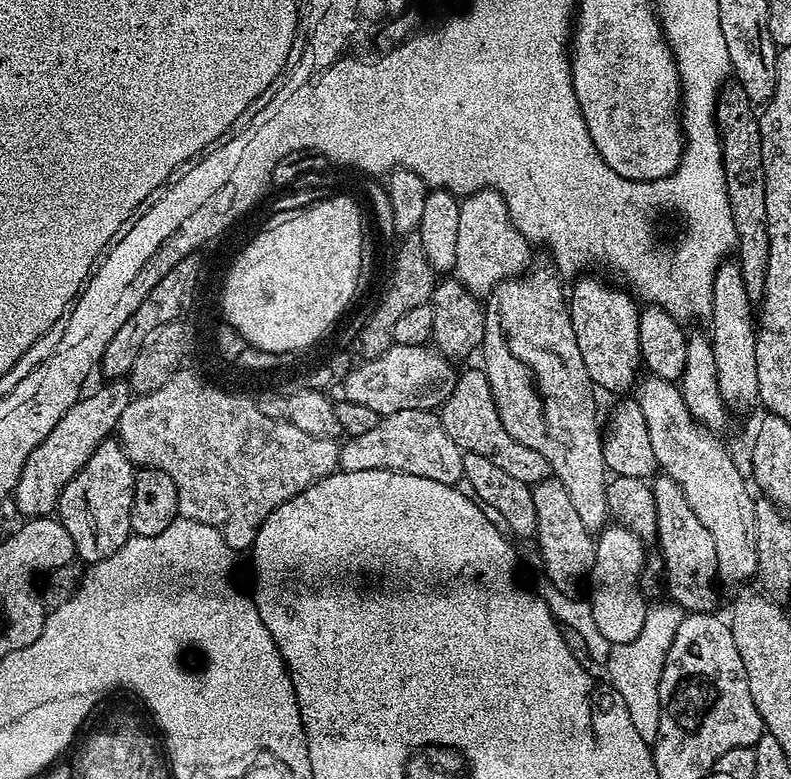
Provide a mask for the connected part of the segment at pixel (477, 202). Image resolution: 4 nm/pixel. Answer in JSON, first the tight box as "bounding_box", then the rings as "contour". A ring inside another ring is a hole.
{"bounding_box":[454,188,531,298],"contour":[[[483,188],[481,192],[460,200],[458,258],[454,276],[466,286],[466,290],[481,298],[487,297],[500,281],[513,279],[529,267],[531,250],[528,239],[512,225],[508,203],[502,194],[493,188]]]}

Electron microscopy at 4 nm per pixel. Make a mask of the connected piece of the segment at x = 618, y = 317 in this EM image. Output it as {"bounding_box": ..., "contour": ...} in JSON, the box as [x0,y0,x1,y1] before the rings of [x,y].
{"bounding_box":[570,280,642,394],"contour":[[[579,280],[570,288],[570,311],[578,351],[582,354],[582,362],[586,362],[586,374],[590,374],[597,389],[605,388],[608,392],[618,392],[616,394],[631,393],[642,372],[637,301],[631,295],[628,297],[626,293],[598,282]]]}

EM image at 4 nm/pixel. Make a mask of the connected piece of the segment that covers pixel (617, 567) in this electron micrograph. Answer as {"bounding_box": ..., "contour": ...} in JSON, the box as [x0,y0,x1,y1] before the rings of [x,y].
{"bounding_box":[586,522,650,645],"contour":[[[615,522],[609,523],[595,537],[595,541],[596,557],[590,587],[586,592],[586,599],[594,610],[594,623],[609,645],[634,642],[634,638],[638,638],[638,633],[642,631],[642,622],[646,622],[650,607],[640,589],[640,572],[646,559],[646,544],[631,530]]]}

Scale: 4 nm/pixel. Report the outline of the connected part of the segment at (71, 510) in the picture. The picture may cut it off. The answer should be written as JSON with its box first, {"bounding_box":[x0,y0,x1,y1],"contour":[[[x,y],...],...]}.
{"bounding_box":[58,438,136,565],"contour":[[[109,438],[90,454],[90,462],[86,462],[86,466],[82,466],[62,490],[58,519],[62,526],[66,526],[66,534],[70,534],[74,542],[77,557],[85,565],[110,558],[110,554],[118,551],[132,535],[130,506],[134,502],[135,481],[136,472],[124,453],[124,447],[119,439]]]}

